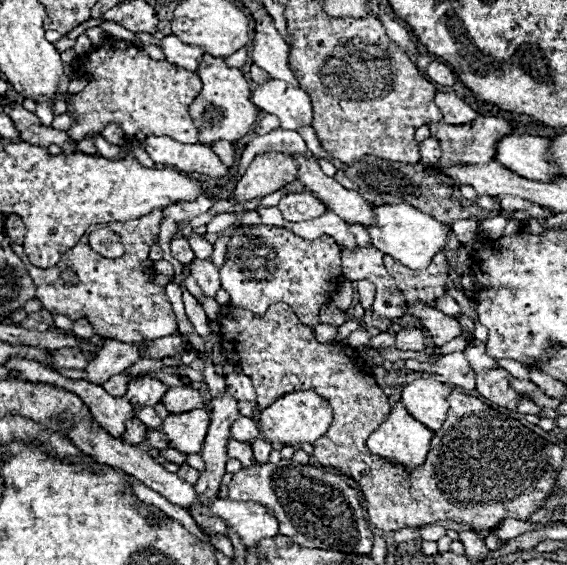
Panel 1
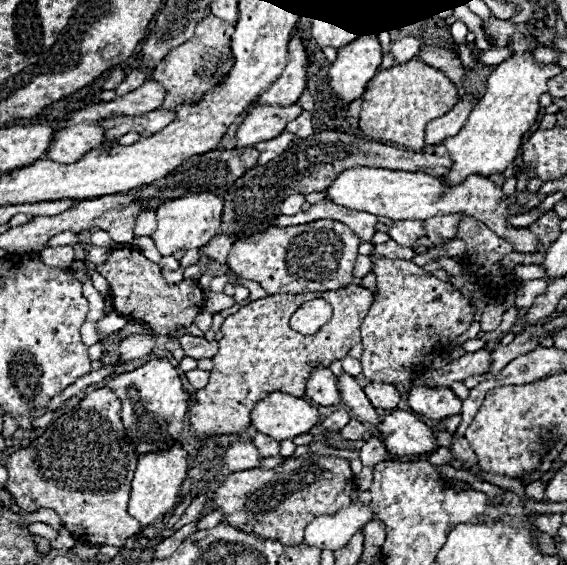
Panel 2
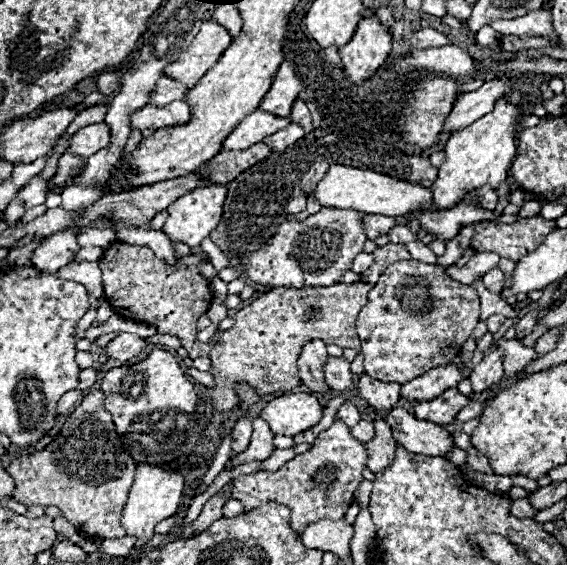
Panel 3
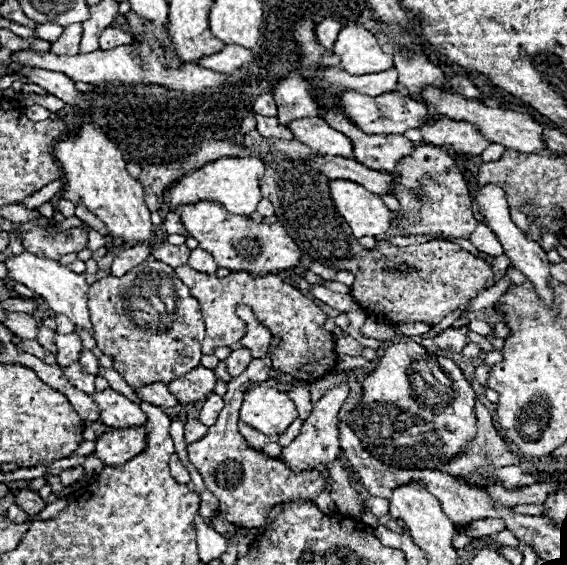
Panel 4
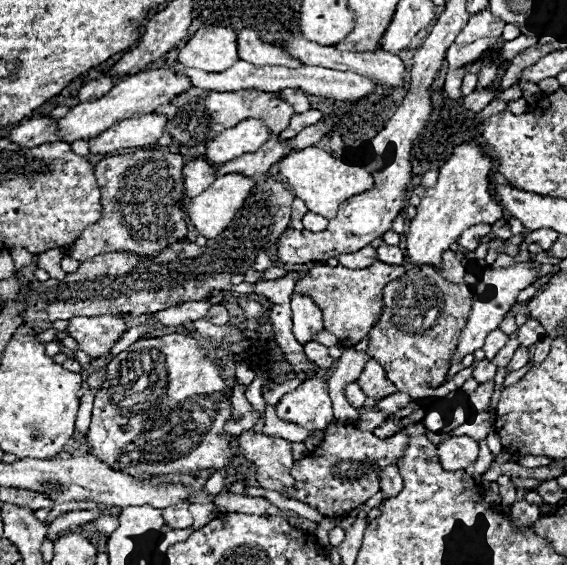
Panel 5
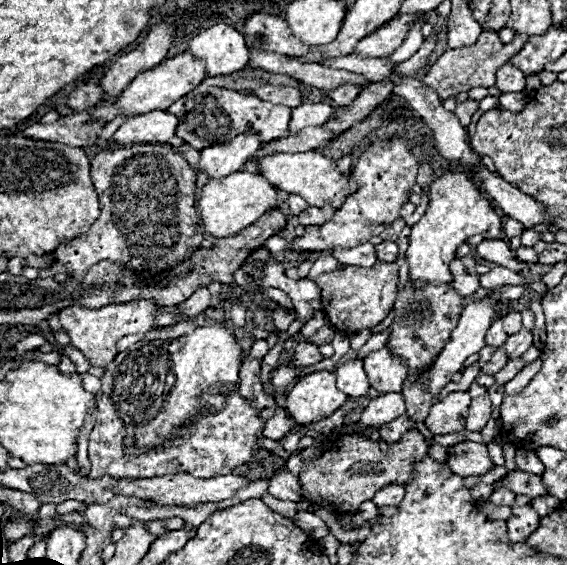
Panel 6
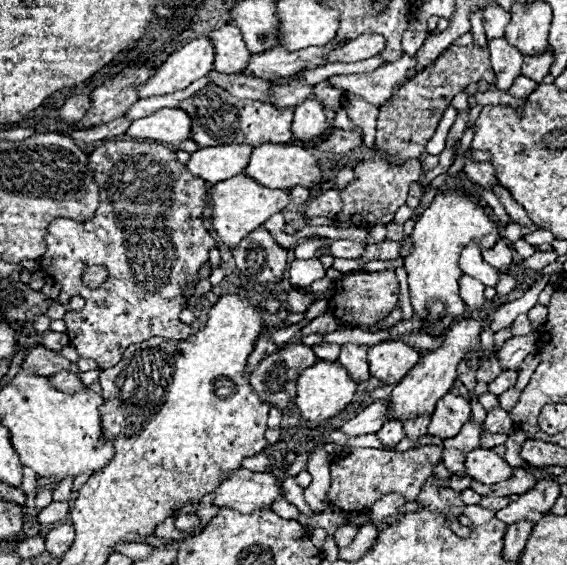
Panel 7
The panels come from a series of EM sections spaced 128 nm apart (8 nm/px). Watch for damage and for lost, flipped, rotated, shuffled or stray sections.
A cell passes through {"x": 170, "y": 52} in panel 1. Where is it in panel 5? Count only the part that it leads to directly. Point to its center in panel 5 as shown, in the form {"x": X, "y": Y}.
{"x": 484, "y": 25}

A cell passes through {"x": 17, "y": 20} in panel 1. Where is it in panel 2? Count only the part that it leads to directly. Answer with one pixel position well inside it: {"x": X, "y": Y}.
{"x": 492, "y": 138}

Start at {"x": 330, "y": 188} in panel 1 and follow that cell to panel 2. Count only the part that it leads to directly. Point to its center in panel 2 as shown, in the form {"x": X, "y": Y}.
{"x": 273, "y": 148}

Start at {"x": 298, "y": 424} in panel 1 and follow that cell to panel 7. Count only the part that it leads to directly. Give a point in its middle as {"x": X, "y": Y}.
{"x": 325, "y": 390}

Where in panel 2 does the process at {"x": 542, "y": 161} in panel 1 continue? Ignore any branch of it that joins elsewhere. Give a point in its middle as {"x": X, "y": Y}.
{"x": 70, "y": 145}

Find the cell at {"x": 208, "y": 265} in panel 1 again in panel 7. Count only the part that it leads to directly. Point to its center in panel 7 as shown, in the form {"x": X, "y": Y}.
{"x": 343, "y": 249}

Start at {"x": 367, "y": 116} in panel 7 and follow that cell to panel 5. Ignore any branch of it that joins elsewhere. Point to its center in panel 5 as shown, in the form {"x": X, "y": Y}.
{"x": 341, "y": 86}

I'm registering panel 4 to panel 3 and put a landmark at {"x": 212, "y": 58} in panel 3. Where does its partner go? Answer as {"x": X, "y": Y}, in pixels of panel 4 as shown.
{"x": 354, "y": 58}

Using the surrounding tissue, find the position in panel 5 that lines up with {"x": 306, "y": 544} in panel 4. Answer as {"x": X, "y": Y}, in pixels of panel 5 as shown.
{"x": 260, "y": 544}

